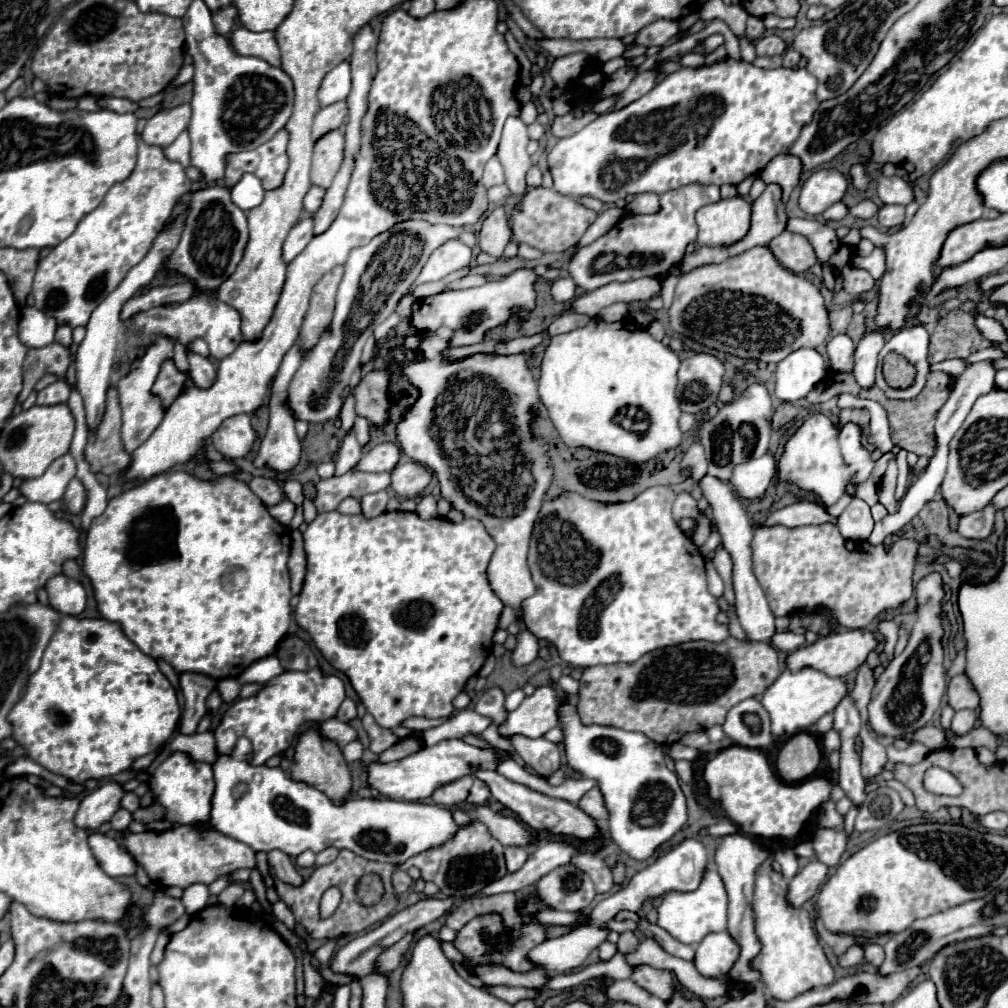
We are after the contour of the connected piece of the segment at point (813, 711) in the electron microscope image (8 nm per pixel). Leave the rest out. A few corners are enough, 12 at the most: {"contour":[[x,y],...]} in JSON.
{"contour":[[784,670],[764,692],[774,736],[794,736],[832,712],[846,682]]}

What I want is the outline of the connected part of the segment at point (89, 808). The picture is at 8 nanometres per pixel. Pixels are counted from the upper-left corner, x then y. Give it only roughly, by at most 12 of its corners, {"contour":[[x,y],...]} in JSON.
{"contour":[[106,782],[80,800],[76,826],[94,830],[120,808],[126,790]]}

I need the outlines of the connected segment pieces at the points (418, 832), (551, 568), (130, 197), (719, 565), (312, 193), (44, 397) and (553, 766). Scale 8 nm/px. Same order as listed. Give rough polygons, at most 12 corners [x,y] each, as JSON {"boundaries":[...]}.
{"boundaries":[[[212,764],[210,824],[256,852],[334,846],[398,864],[458,830],[438,804],[346,798]],[[676,494],[542,504],[526,628],[574,668],[724,642]],[[140,140],[132,174],[38,262],[36,308],[72,328],[192,186]],[[724,548],[712,558],[726,584],[724,598],[734,604],[732,560]],[[312,186],[304,196],[304,210],[314,214],[324,198],[324,188]],[[56,380],[38,392],[36,404],[66,404],[70,386]],[[512,736],[520,758],[542,776],[560,768],[560,750],[544,738]]]}

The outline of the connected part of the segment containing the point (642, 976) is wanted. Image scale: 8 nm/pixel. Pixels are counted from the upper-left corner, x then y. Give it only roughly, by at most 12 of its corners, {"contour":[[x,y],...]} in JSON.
{"contour":[[648,964],[632,980],[664,1002],[674,996],[675,977]]}

